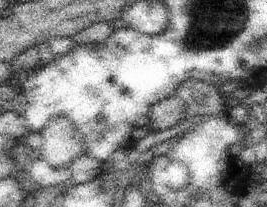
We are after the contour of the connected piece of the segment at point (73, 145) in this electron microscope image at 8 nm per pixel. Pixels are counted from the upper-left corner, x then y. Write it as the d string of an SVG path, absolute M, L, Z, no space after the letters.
M66 117L52 118L41 134L43 144L39 158L56 169L70 167L76 158L86 154L86 140L82 132Z

